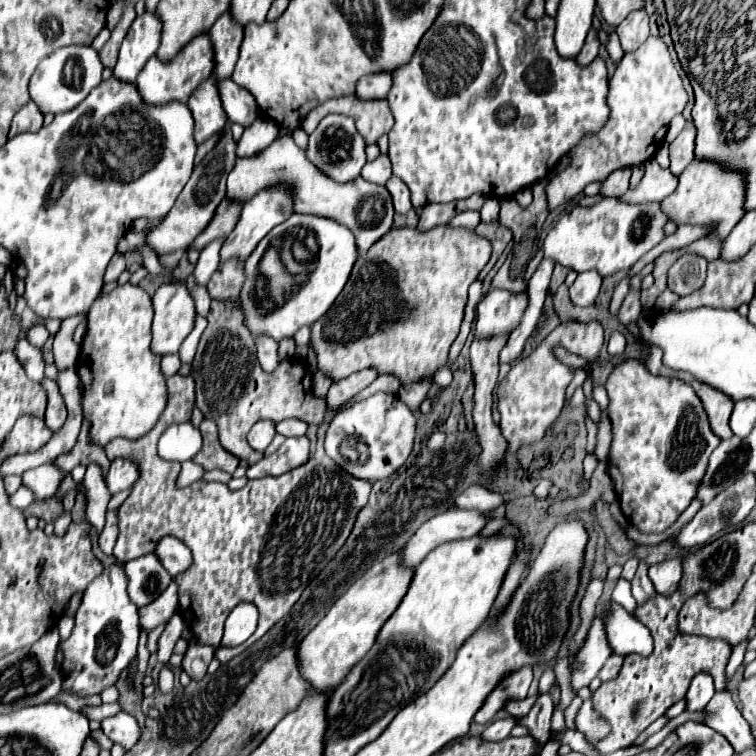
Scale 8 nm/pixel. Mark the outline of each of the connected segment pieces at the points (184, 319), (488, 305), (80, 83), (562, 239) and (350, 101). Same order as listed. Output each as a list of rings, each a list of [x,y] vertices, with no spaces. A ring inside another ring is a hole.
[[[185,282],[169,284],[157,288],[153,294],[153,340],[151,350],[157,356],[177,354],[181,342],[193,330],[195,306],[193,298],[187,292]]]
[[[491,290],[477,306],[475,336],[489,338],[517,328],[527,306],[527,292],[513,294],[507,290]]]
[[[65,46],[41,60],[29,80],[29,96],[43,114],[69,112],[81,104],[89,92],[101,82],[101,60],[91,46]]]
[[[603,198],[589,208],[577,206],[565,214],[545,238],[545,258],[575,270],[577,274],[597,270],[601,278],[607,278],[619,270],[631,268],[643,254],[657,246],[665,238],[663,226],[667,220],[669,216],[665,216],[659,202],[629,204],[621,198]]]
[[[349,94],[349,96],[337,96],[333,100],[327,100],[325,104],[311,110],[303,122],[303,130],[311,134],[317,128],[319,120],[323,120],[327,114],[353,116],[355,126],[367,144],[377,142],[379,136],[387,134],[393,126],[393,116],[387,100],[361,100],[357,98],[357,94]]]

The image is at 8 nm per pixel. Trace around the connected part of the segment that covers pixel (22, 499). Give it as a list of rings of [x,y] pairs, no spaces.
[[[21,486],[21,488],[11,496],[11,506],[19,508],[19,510],[29,508],[33,502],[35,502],[35,494],[33,494],[27,486]]]

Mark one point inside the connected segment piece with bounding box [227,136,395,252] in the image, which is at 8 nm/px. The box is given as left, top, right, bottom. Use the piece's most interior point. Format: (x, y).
(366, 209)

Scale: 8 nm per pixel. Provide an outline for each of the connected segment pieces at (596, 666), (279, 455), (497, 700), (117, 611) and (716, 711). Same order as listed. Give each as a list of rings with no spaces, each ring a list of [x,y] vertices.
[[[605,612],[595,616],[581,648],[573,654],[571,660],[571,690],[579,692],[583,686],[589,686],[591,680],[599,674],[607,658],[611,656],[611,648],[605,632]]]
[[[307,436],[287,438],[275,454],[263,456],[257,464],[249,466],[247,478],[251,480],[251,478],[263,478],[263,476],[281,476],[281,474],[305,464],[307,458],[309,458]]]
[[[521,668],[517,670],[517,674],[507,676],[485,700],[485,704],[481,706],[481,710],[475,716],[477,724],[489,724],[495,714],[509,702],[509,700],[523,700],[527,696],[529,684],[533,680],[533,672],[531,668]]]
[[[113,564],[107,566],[85,590],[81,606],[75,614],[75,628],[71,636],[59,644],[59,650],[63,652],[59,668],[63,676],[63,690],[73,692],[75,696],[101,694],[105,688],[115,686],[121,672],[135,660],[139,614],[137,606],[127,596],[127,582],[123,564]]]
[[[715,694],[703,708],[703,714],[703,724],[709,724],[709,728],[721,732],[735,748],[735,752],[743,752],[745,748],[755,746],[751,726],[745,722],[729,694]]]

